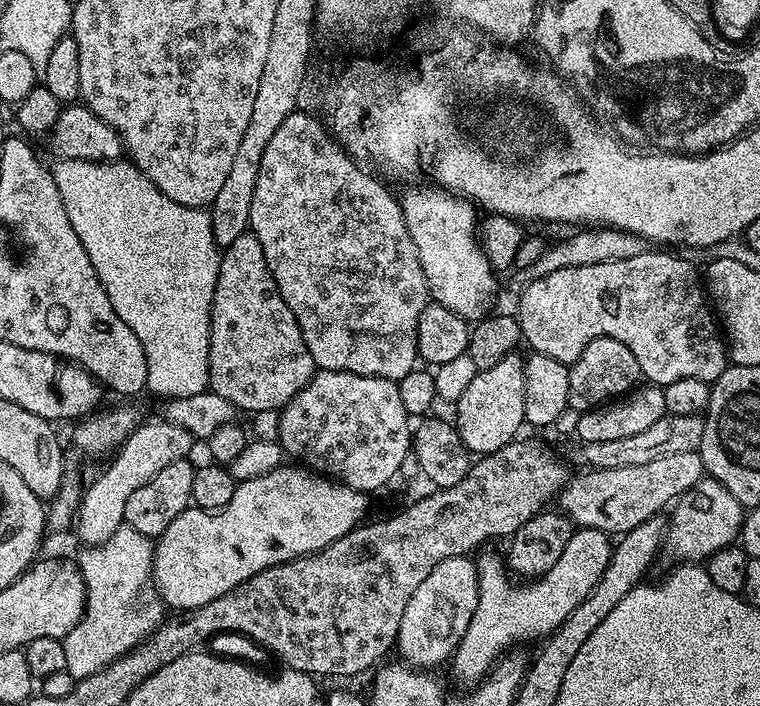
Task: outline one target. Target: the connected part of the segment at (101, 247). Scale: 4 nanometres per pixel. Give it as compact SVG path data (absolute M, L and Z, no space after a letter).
M124 158L119 160L62 160L52 168L52 177L54 186L58 186L58 194L62 194L62 206L66 206L66 218L70 218L70 226L74 226L74 234L78 242L82 242L82 250L86 250L86 255L90 257L90 266L94 266L106 290L106 298L110 298L110 306L114 306L114 314L118 314L118 318L122 318L122 322L126 322L126 326L130 326L130 330L138 334L138 342L142 342L142 350L146 354L147 391L153 392L156 396L174 400L209 391L210 318L212 317L214 286L218 282L222 255L222 249L214 238L211 215L203 208L182 206L166 198L166 194L162 194L162 190L158 190L158 186L154 186L154 182L150 182L150 178L142 174L142 170L138 170L135 164Z

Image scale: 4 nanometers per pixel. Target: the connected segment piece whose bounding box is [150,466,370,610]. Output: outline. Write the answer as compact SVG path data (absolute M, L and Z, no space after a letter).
M281 466L270 470L270 474L262 474L258 478L250 478L237 483L234 490L234 498L230 498L230 502L226 502L224 508L218 509L217 512L208 512L205 508L197 508L189 506L182 514L178 514L178 518L174 518L174 522L170 522L170 526L166 526L166 530L155 541L155 552L153 554L153 564L150 584L156 587L155 594L169 609L184 608L183 610L191 610L206 606L206 602L214 602L214 598L222 598L222 594L229 592L234 586L238 586L243 580L254 578L254 574L258 574L262 570L266 570L275 564L285 564L287 560L296 560L300 556L310 556L314 552L320 552L326 546L330 546L338 538L342 538L347 532L353 532L360 527L364 516L368 512L369 493L359 492L350 486L341 484L323 474L313 474L307 467L292 466L296 468L287 468Z

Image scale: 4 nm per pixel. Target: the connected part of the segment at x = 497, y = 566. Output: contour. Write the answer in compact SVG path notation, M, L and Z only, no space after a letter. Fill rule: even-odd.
M576 528L570 542L566 542L566 550L562 550L562 558L558 558L558 562L554 562L554 566L546 570L544 576L533 579L531 583L521 583L524 584L521 588L515 584L517 581L510 575L501 557L499 560L492 552L486 553L485 556L477 555L475 557L478 586L477 609L474 610L474 618L470 618L470 626L466 626L466 634L462 634L462 642L458 642L452 654L450 669L452 668L453 674L460 680L479 682L491 673L501 657L520 646L516 644L528 644L531 640L540 642L551 636L555 628L562 626L562 622L566 622L574 606L578 606L578 602L582 602L588 597L590 590L594 590L594 586L600 581L610 562L613 547L609 533L599 532L593 528Z

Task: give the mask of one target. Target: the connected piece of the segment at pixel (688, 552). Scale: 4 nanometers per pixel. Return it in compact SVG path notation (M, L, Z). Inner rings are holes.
M705 478L680 495L671 509L672 520L666 524L666 548L672 551L673 561L704 562L718 550L735 545L744 520L744 505L718 481Z

